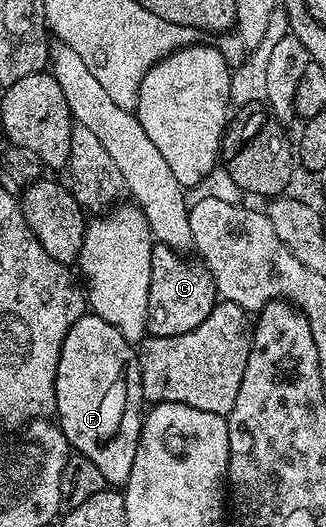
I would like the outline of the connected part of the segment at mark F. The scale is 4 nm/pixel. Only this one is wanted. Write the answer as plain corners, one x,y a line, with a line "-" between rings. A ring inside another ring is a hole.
91,314
78,318
78,322
70,326
58,358
54,416
69,445
79,455
90,458
90,462
94,462
94,466
102,470
102,478
109,485
123,486
128,483
130,470
134,467
134,454
138,450
140,425
145,408
137,349
128,344
126,338
122,338
122,334
118,334
114,326
110,326
110,322

